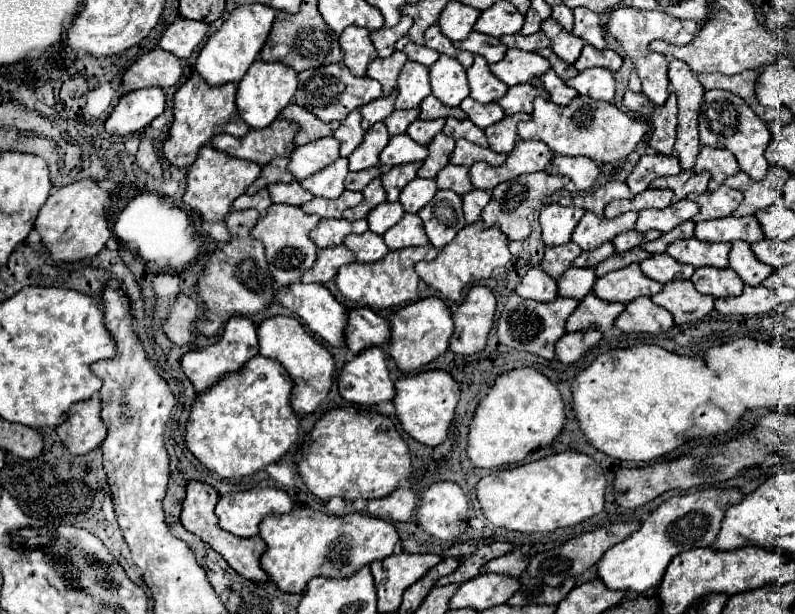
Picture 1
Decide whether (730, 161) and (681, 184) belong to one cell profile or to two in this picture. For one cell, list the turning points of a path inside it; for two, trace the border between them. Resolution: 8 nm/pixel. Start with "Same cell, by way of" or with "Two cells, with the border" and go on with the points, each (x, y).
Two cells, with the border (693, 170), (695, 171), (695, 174), (700, 174), (702, 171), (707, 171), (711, 175), (708, 191)

